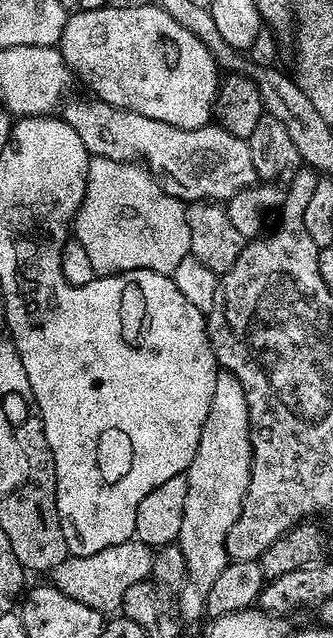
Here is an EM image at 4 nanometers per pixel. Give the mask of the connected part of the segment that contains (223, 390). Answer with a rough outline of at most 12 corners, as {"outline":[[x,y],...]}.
{"outline":[[220,370],[186,470],[184,621],[207,610],[251,481],[245,390]]}

